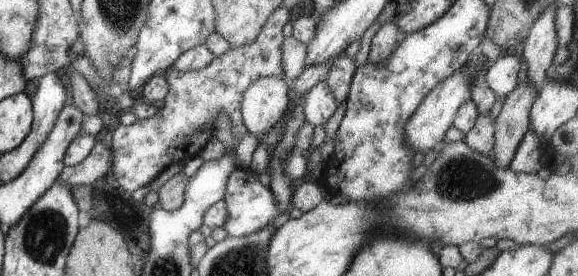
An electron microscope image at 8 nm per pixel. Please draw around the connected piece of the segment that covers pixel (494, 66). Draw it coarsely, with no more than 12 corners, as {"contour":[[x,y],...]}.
{"contour":[[502,53],[486,69],[496,96],[510,94],[518,82],[520,60]]}

